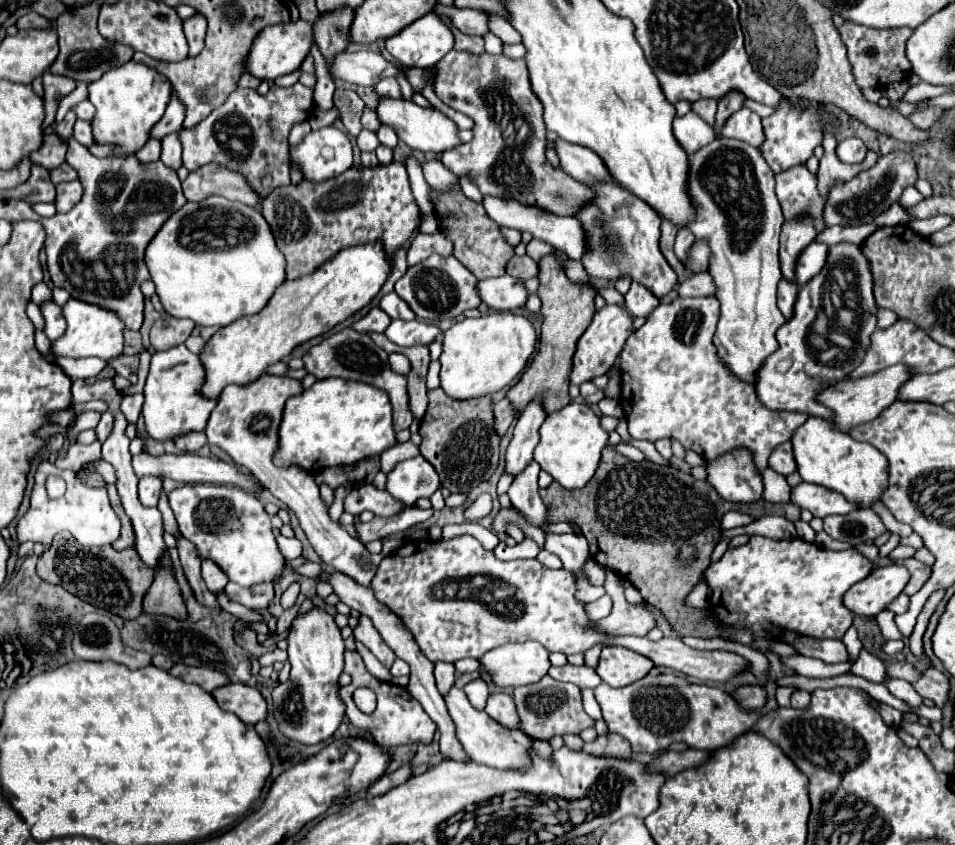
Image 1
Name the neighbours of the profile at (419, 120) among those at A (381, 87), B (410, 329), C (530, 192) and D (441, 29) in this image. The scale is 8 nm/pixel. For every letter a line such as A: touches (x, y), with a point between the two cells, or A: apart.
A: touches (390, 97)
B: apart
C: touches (453, 149)
D: apart

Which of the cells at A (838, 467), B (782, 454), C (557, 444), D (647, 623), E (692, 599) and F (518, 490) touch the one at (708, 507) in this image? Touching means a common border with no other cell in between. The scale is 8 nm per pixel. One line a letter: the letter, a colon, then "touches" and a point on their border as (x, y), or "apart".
A: apart
B: apart
C: touches (587, 481)
D: touches (615, 571)
E: touches (688, 592)
F: touches (545, 505)

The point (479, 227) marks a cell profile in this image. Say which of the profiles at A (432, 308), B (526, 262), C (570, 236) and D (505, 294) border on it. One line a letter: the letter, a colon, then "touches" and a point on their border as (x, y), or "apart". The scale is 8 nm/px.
A: touches (465, 267)
B: touches (507, 263)
C: touches (488, 216)
D: touches (491, 277)

